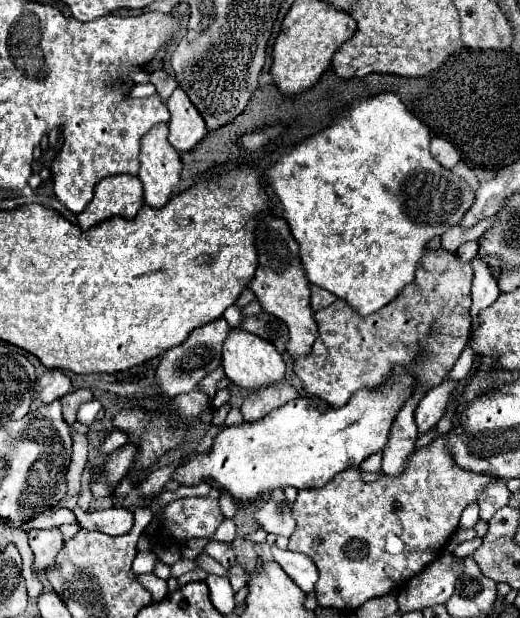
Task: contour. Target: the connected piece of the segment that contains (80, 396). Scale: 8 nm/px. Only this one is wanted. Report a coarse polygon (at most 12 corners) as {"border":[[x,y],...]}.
{"border":[[89,389],[67,393],[63,403],[63,417],[71,425],[77,407],[93,399]]}

